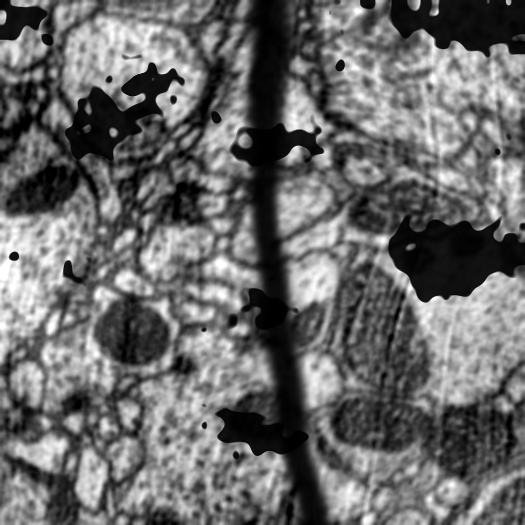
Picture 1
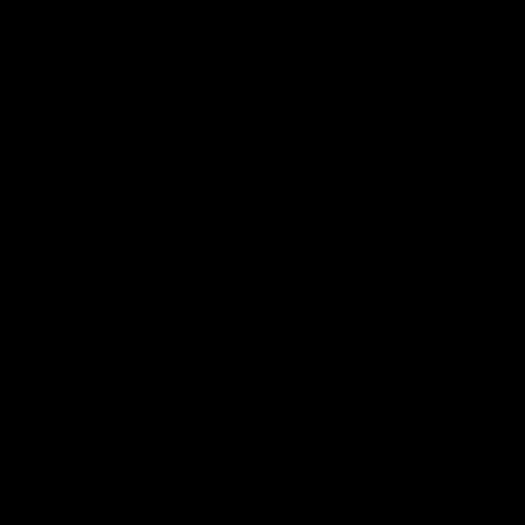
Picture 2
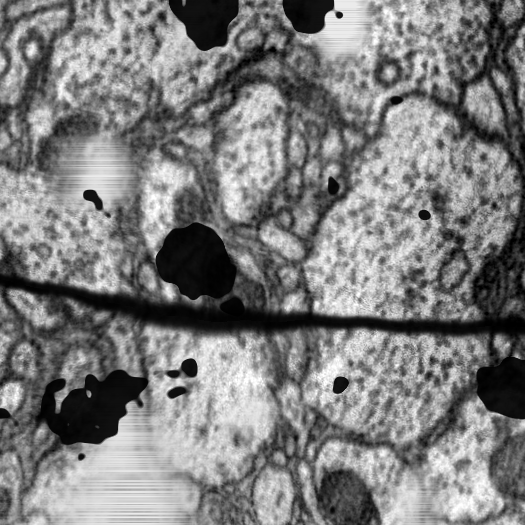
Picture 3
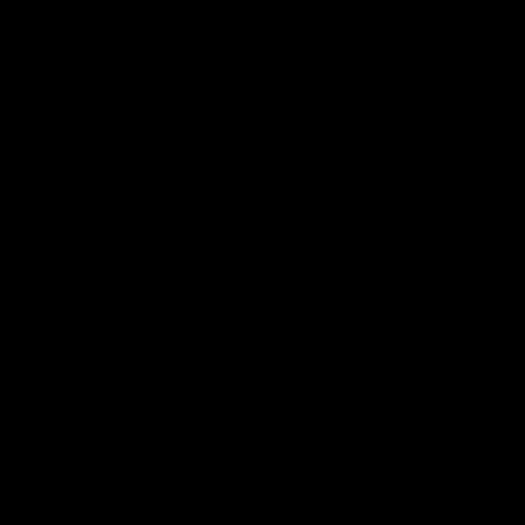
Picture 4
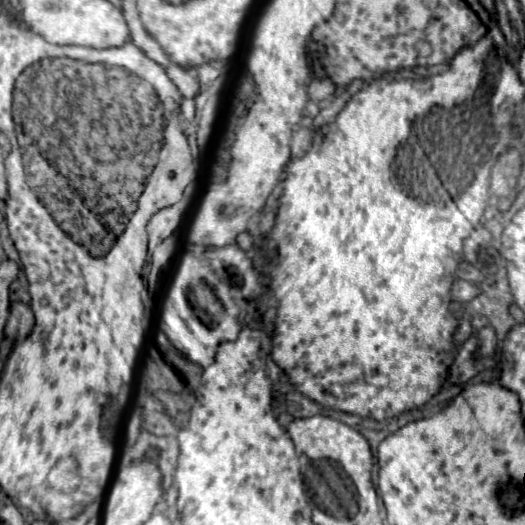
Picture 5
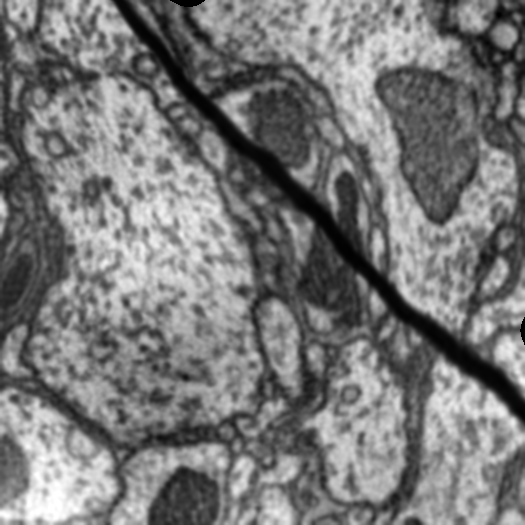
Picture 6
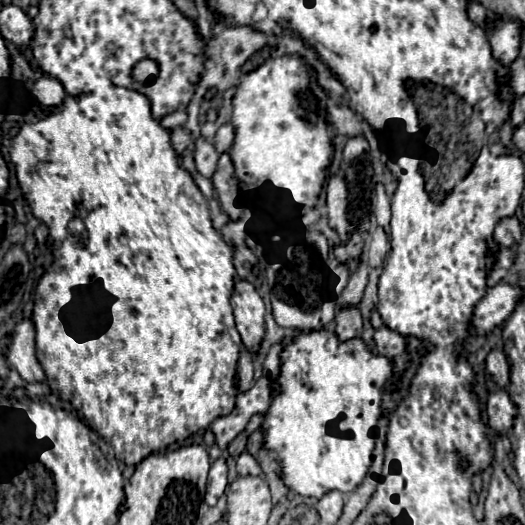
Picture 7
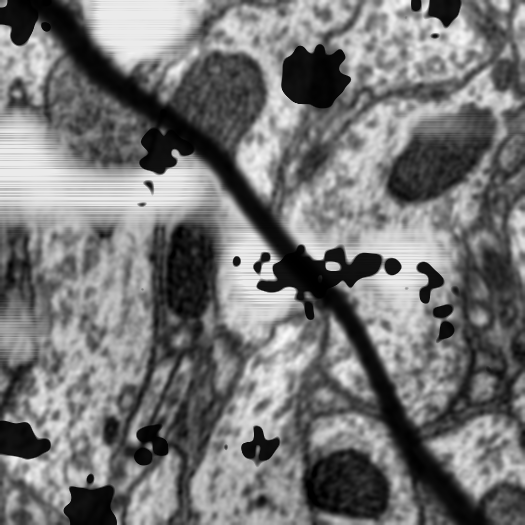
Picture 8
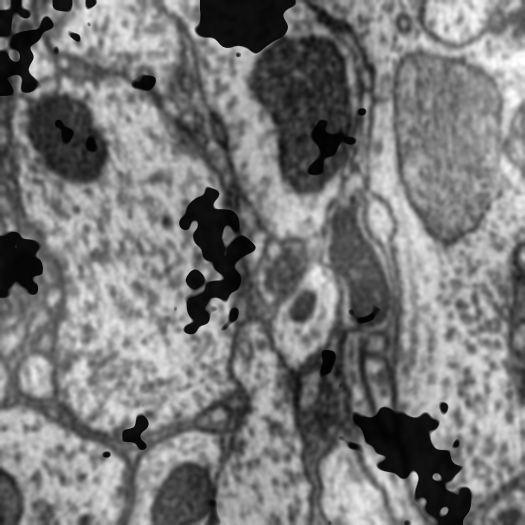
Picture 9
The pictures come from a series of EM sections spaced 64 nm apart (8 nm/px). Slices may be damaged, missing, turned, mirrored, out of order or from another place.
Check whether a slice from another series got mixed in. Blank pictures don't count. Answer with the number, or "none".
1

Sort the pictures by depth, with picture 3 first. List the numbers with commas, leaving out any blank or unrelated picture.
3, 7, 6, 9, 8, 5

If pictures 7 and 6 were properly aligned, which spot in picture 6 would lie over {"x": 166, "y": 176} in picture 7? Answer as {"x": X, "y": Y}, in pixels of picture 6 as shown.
{"x": 173, "y": 167}

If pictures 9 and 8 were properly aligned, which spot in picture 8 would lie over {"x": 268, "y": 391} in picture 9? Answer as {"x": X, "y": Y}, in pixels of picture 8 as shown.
{"x": 276, "y": 369}

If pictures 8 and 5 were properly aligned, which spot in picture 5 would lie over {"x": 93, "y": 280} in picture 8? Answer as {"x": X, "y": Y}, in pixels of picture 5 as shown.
{"x": 90, "y": 284}

